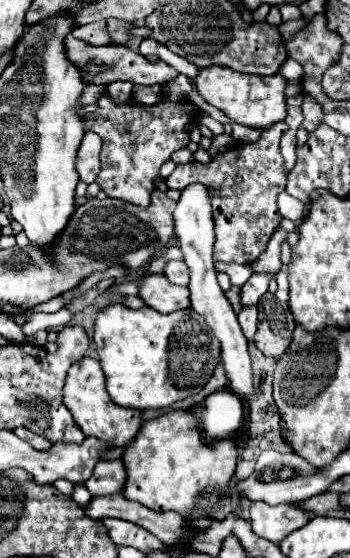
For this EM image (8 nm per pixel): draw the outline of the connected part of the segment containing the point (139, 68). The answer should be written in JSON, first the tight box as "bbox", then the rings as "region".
{"bbox":[68,37,178,85],"region":[[[68,37],[68,55],[76,65],[84,67],[84,77],[98,85],[108,85],[114,81],[130,81],[134,85],[156,85],[166,83],[178,75],[176,69],[166,65],[164,61],[148,61],[140,53],[134,53],[126,45],[104,45],[104,47],[88,47],[82,39]]]}

